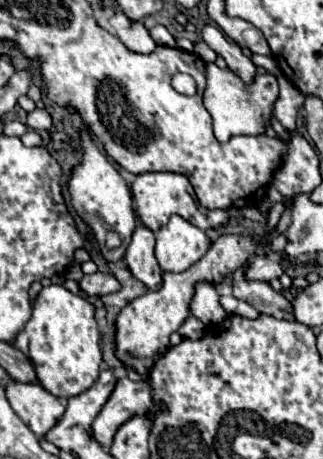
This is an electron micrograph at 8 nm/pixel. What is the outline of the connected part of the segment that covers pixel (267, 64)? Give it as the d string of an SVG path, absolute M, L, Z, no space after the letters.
M252 54L251 60L256 66L263 67L267 72L272 73L275 77L278 77L282 73L274 57Z

